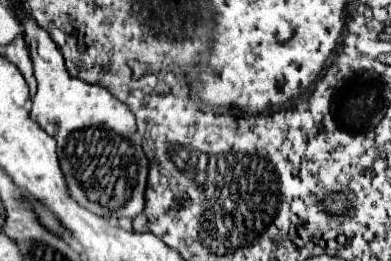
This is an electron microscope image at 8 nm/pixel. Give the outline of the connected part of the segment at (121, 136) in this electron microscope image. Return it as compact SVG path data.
M21 17L21 23L25 25L25 33L29 37L29 53L37 77L37 93L33 97L33 109L31 119L35 119L55 141L57 141L57 153L61 171L65 175L67 187L75 201L79 205L85 205L89 211L101 215L101 217L137 217L145 207L145 187L147 187L147 175L149 175L149 159L143 153L141 145L133 141L135 117L127 109L125 103L121 103L117 97L109 93L109 89L101 85L91 85L81 79L75 79L67 73L63 65L63 57L59 49L53 45L51 37L31 19L25 23L25 17Z

